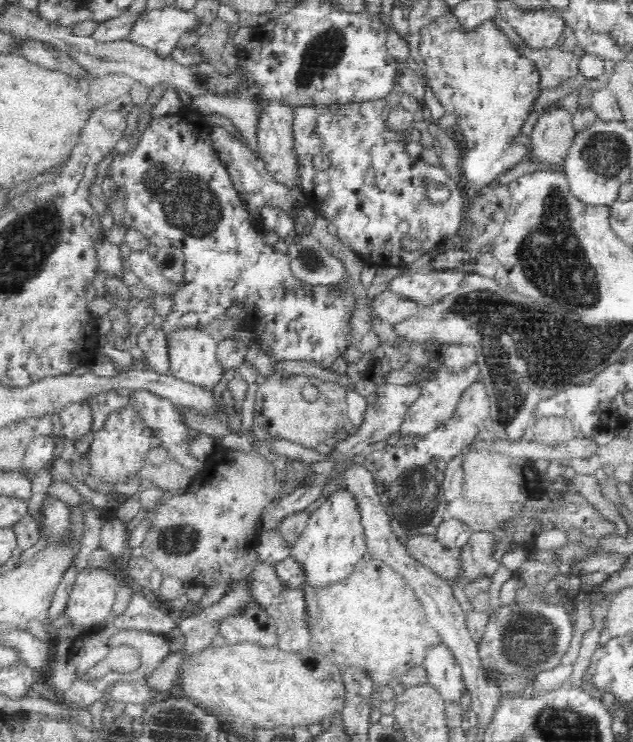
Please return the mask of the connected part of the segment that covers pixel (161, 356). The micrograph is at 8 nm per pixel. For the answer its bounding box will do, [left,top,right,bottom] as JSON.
[134,322,170,375]

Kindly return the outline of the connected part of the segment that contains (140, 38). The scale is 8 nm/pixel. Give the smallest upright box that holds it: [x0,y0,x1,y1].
[129,6,217,59]

